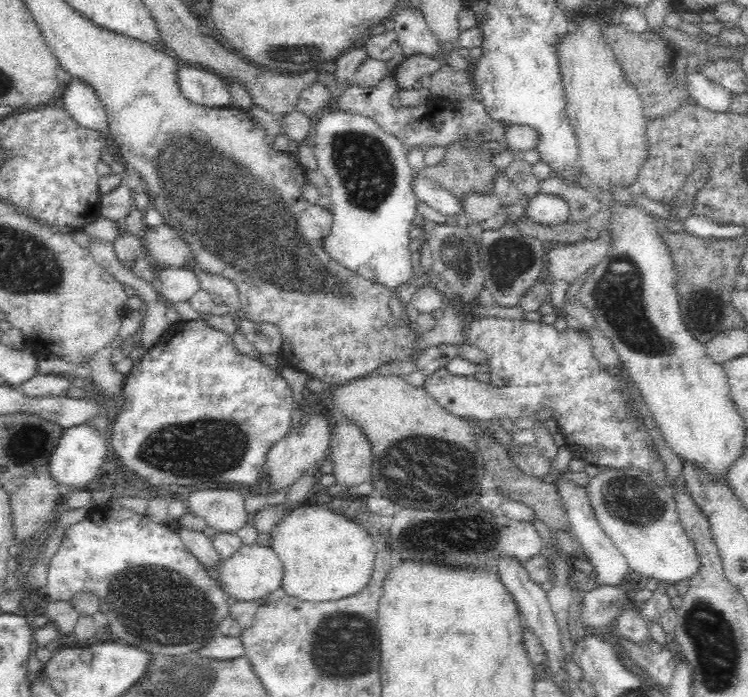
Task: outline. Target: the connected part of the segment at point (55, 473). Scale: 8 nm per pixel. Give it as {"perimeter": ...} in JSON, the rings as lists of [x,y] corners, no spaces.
{"perimeter":[[[74,426],[66,429],[66,434],[62,434],[60,444],[57,444],[54,454],[50,456],[50,473],[58,481],[66,492],[72,490],[82,490],[84,484],[90,484],[94,480],[100,466],[104,464],[104,457],[108,452],[106,440],[100,436],[98,430],[92,426]]]}

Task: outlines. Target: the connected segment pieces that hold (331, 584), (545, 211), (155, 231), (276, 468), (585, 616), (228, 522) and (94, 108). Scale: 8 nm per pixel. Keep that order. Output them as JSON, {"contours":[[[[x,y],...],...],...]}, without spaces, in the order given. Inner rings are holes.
{"contours":[[[[298,506],[271,532],[271,547],[284,563],[282,589],[288,596],[326,602],[354,597],[372,581],[376,538],[358,522],[318,506]]],[[[541,192],[525,204],[525,216],[540,224],[564,224],[570,220],[570,209],[563,197]]],[[[166,224],[148,227],[143,236],[146,254],[164,267],[192,266],[193,254],[186,239]]],[[[312,410],[302,415],[302,420],[287,430],[267,452],[265,468],[267,470],[270,490],[286,491],[307,470],[317,469],[321,461],[327,458],[326,450],[330,446],[330,422],[322,412]]],[[[629,580],[620,586],[599,584],[585,592],[581,607],[581,619],[589,631],[597,627],[612,627],[620,610],[632,604],[633,586]]],[[[196,488],[196,492],[190,494],[187,506],[189,513],[199,519],[204,519],[206,525],[217,533],[236,533],[250,523],[248,515],[251,508],[244,506],[244,498],[234,490],[212,488],[200,490]]],[[[73,78],[62,97],[64,110],[82,128],[104,133],[109,128],[105,107],[95,90],[86,83]]]]}

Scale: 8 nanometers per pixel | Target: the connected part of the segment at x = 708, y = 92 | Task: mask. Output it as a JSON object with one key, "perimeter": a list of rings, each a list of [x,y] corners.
{"perimeter":[[[696,68],[685,77],[686,91],[694,101],[713,112],[726,112],[732,100],[732,92],[710,81]]]}

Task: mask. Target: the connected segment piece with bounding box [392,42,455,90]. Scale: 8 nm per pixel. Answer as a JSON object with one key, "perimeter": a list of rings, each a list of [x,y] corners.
{"perimeter":[[[443,42],[438,54],[416,54],[405,57],[393,72],[392,79],[398,82],[399,90],[411,90],[415,82],[425,75],[433,74],[449,65],[448,54],[455,50],[453,42]]]}

